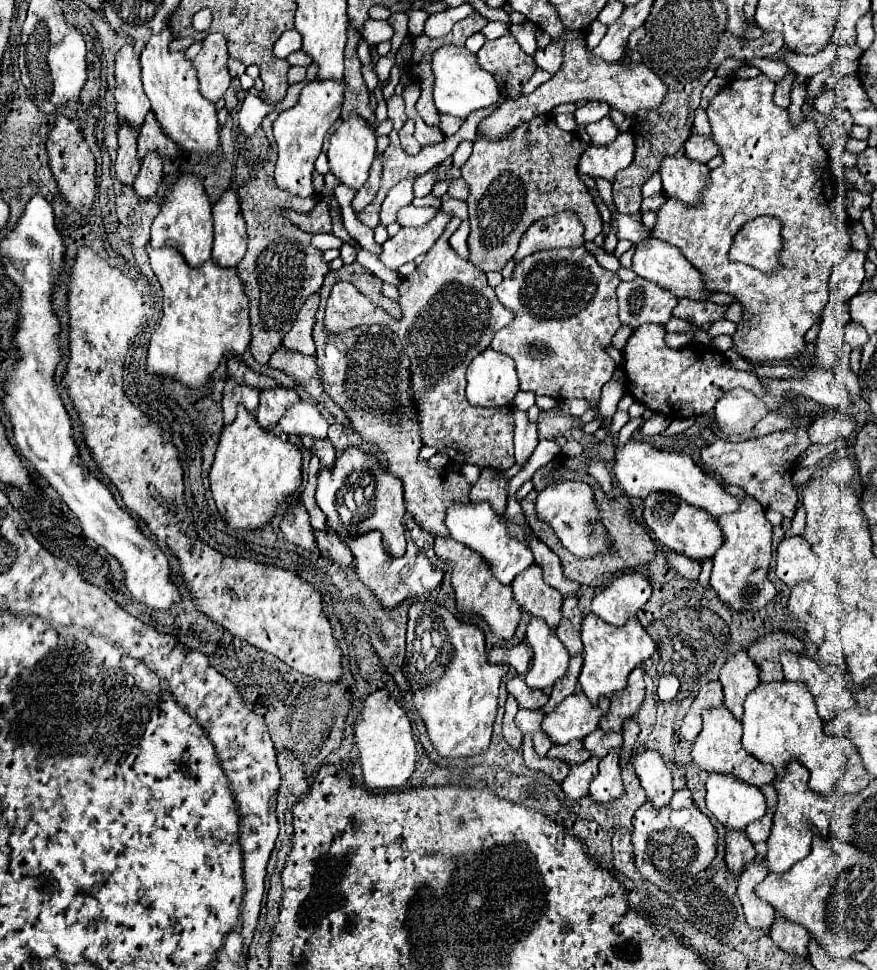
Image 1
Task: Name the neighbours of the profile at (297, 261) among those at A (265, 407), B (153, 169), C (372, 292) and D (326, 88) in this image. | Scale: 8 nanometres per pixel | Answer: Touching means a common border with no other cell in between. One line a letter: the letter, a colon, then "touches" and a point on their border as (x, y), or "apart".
A: apart
B: apart
C: touches (323, 278)
D: touches (275, 167)

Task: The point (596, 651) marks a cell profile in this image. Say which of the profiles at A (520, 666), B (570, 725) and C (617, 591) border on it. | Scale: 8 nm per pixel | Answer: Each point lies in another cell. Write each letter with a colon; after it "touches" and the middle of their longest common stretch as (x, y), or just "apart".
A: apart
B: touches (588, 700)
C: touches (608, 622)

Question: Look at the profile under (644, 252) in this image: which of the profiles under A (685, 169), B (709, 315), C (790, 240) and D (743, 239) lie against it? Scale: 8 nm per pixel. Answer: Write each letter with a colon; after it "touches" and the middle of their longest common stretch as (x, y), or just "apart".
A: apart
B: touches (692, 298)
C: touches (685, 258)
D: apart

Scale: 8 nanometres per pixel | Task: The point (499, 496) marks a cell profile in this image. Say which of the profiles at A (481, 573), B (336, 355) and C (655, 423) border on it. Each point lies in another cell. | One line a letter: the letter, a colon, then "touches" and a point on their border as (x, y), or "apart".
A: apart
B: touches (469, 493)
C: apart

